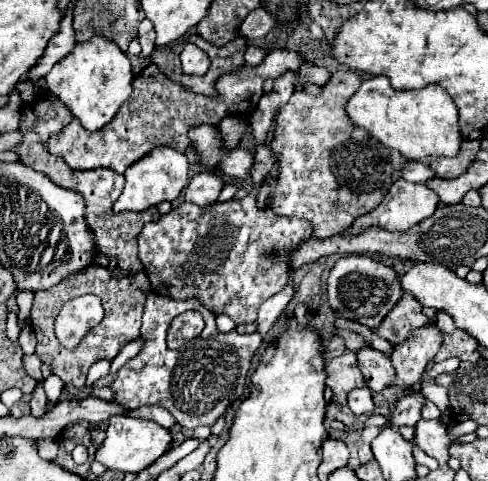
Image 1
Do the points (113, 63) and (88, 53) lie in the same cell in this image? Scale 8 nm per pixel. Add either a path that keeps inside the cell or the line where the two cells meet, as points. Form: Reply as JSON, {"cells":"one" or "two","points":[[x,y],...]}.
{"cells":"one","points":[[115,59],[105,58]]}

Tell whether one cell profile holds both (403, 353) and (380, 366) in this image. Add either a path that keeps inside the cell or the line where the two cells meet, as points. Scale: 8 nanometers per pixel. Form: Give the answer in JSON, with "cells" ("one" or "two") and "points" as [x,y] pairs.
{"cells":"two","points":[[372,392],[381,392],[381,390],[390,386],[395,380],[395,368],[392,366],[389,355]]}

